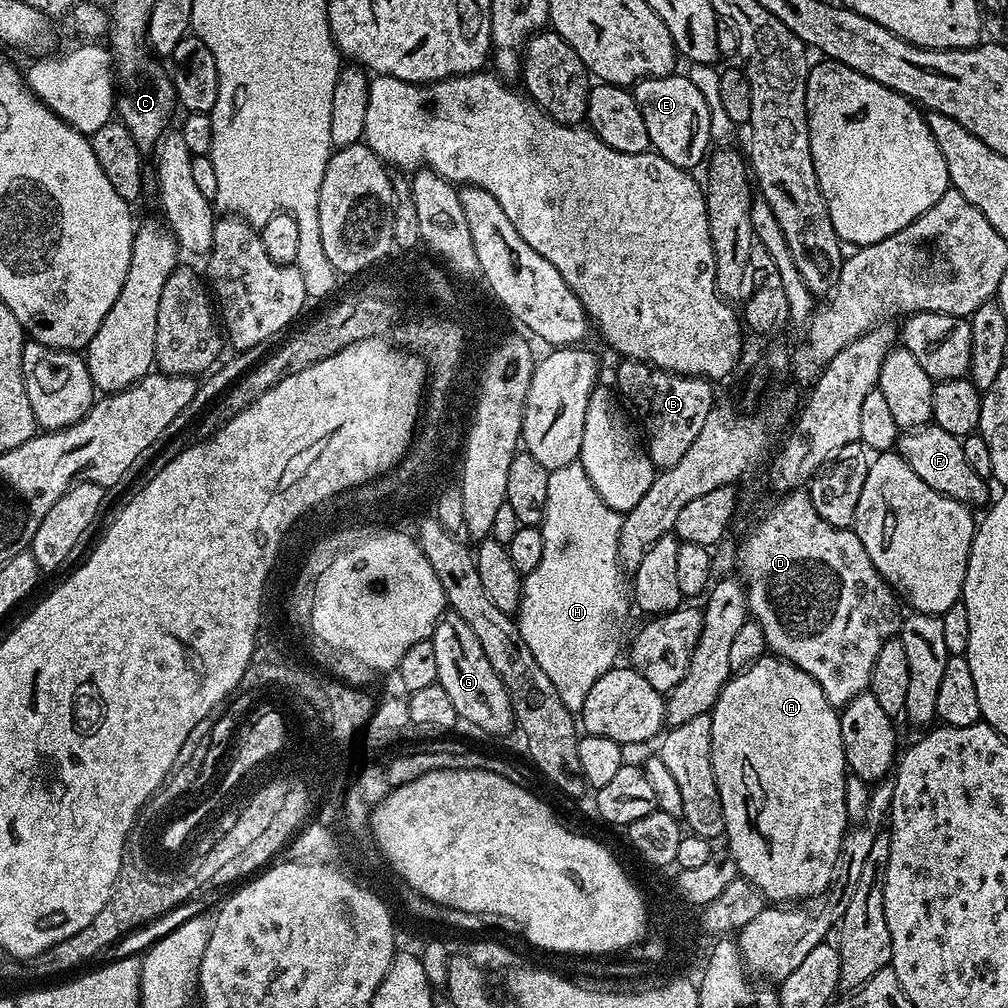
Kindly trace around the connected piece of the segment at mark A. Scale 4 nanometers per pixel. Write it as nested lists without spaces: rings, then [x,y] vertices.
[[[765,654],[755,660],[743,672],[737,672],[725,684],[716,699],[716,705],[710,713],[712,718],[712,765],[714,782],[722,802],[724,815],[724,836],[728,845],[726,851],[734,858],[737,873],[748,880],[763,894],[768,902],[808,902],[811,896],[823,897],[831,889],[840,862],[840,847],[844,845],[844,836],[850,831],[850,821],[846,814],[846,782],[850,775],[846,754],[842,750],[842,730],[840,729],[840,712],[822,694],[822,686],[798,666],[778,656]]]

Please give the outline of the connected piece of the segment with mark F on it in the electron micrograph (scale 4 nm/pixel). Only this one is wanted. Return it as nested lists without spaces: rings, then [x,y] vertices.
[[[929,422],[922,428],[913,428],[905,431],[900,439],[896,441],[895,451],[899,452],[901,458],[930,486],[930,490],[938,490],[938,494],[954,498],[958,502],[969,506],[976,504],[987,505],[990,500],[985,477],[974,474],[970,462],[966,462],[966,454],[962,454],[961,437],[954,434],[946,434],[935,422]]]

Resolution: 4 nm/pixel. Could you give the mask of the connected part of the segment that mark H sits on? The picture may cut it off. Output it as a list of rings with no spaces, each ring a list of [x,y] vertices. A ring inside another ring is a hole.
[[[574,463],[570,466],[562,466],[562,470],[554,470],[548,473],[550,478],[550,487],[548,498],[546,498],[546,510],[544,511],[544,522],[540,525],[540,533],[542,534],[542,558],[538,562],[538,566],[533,572],[527,573],[523,577],[520,585],[520,611],[518,613],[518,623],[520,633],[522,634],[522,642],[526,642],[526,646],[530,646],[530,654],[534,654],[534,659],[538,661],[538,666],[542,666],[550,682],[554,684],[554,690],[558,690],[558,698],[562,698],[562,706],[566,706],[566,710],[573,714],[579,714],[582,710],[582,702],[586,702],[586,694],[590,694],[590,686],[594,686],[594,682],[598,682],[598,678],[602,678],[602,674],[606,674],[617,663],[616,648],[612,644],[608,644],[608,635],[612,632],[612,623],[616,620],[619,612],[624,612],[630,608],[630,596],[620,585],[620,576],[622,577],[622,565],[620,563],[620,524],[622,521],[621,513],[616,512],[610,506],[606,506],[606,502],[602,502],[602,498],[598,494],[598,490],[590,482],[587,477],[586,470],[580,463]]]

